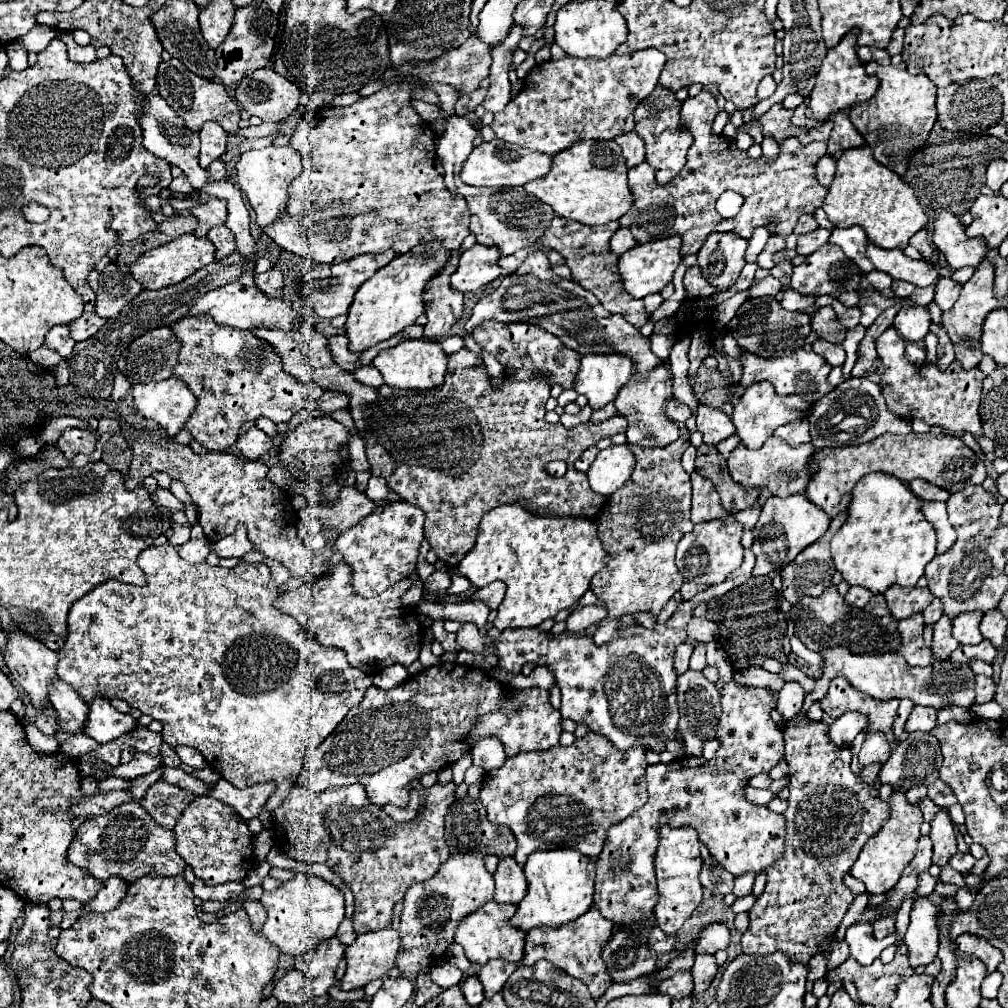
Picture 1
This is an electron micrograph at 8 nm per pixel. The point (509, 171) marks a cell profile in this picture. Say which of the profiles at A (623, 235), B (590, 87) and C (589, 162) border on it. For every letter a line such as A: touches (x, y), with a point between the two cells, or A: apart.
A: apart
B: touches (522, 146)
C: touches (541, 175)

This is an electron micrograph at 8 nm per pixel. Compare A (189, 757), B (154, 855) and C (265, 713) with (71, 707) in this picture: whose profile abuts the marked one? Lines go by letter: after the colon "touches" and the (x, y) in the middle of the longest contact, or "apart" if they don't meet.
A: apart
B: apart
C: touches (73, 688)

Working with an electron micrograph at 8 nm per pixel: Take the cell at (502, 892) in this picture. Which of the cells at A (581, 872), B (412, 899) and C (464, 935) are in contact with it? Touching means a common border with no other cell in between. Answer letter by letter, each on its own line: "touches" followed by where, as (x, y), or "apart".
A: touches (526, 885)
B: touches (494, 885)
C: touches (504, 902)

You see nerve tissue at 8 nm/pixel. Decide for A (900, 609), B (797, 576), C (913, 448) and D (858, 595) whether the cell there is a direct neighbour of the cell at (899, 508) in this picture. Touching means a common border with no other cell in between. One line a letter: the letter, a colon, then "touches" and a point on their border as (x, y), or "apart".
A: touches (899, 585)
B: touches (832, 538)
C: touches (877, 472)
D: touches (863, 587)

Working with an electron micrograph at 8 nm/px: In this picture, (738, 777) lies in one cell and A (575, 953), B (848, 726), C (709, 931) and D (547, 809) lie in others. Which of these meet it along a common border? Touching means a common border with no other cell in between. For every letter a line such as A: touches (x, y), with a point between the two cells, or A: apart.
A: touches (604, 916)
B: apart
C: apart
D: touches (630, 814)

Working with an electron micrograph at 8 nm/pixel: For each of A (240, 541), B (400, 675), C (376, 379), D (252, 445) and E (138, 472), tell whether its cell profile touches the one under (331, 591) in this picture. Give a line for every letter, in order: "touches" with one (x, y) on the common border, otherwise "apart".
A: apart
B: touches (388, 666)
C: apart
D: apart
E: touches (319, 577)

